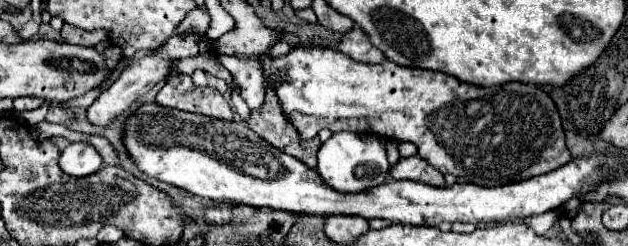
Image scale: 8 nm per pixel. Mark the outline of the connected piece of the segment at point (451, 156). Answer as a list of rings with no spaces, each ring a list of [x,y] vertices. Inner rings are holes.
[[[296,45],[280,57],[262,57],[260,65],[264,77],[272,81],[272,89],[284,115],[300,131],[302,139],[314,139],[318,131],[330,129],[332,133],[370,131],[384,139],[410,141],[420,149],[420,157],[442,175],[452,173],[486,187],[508,185],[534,175],[544,175],[572,161],[564,143],[564,129],[554,101],[542,91],[542,87],[532,83],[478,87],[456,81],[456,77],[448,73],[400,67],[388,59],[380,65],[358,63],[336,49],[310,45]]]

